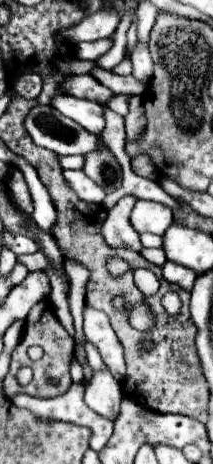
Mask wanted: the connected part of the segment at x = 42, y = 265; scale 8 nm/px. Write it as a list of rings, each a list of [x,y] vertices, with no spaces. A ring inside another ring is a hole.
[[[39,251],[39,253],[33,253],[33,255],[19,255],[17,257],[23,265],[27,265],[29,271],[45,271],[51,267],[51,261]]]

